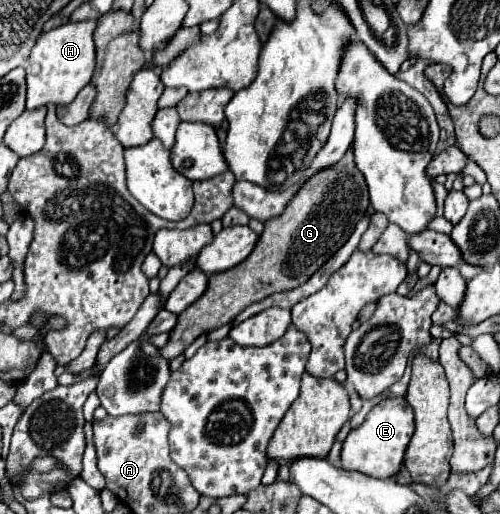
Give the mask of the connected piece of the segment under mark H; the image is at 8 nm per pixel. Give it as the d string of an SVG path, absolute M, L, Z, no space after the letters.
M96 21L64 23L52 31L46 31L38 37L30 59L24 63L28 79L28 101L26 109L36 109L48 103L70 103L78 91L90 83L90 77L96 67L96 47L94 47L94 29Z

